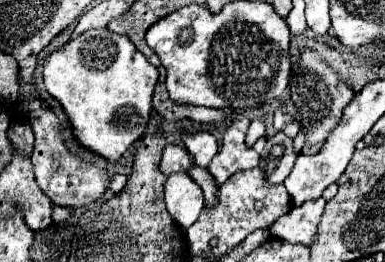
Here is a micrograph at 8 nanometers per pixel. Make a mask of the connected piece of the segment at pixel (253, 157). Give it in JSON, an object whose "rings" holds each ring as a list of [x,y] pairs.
{"rings":[[[242,117],[242,119],[234,119],[224,131],[222,149],[208,165],[208,171],[214,177],[216,185],[226,183],[226,179],[238,171],[258,167],[260,155],[246,145],[248,127],[250,127],[250,119]]]}

